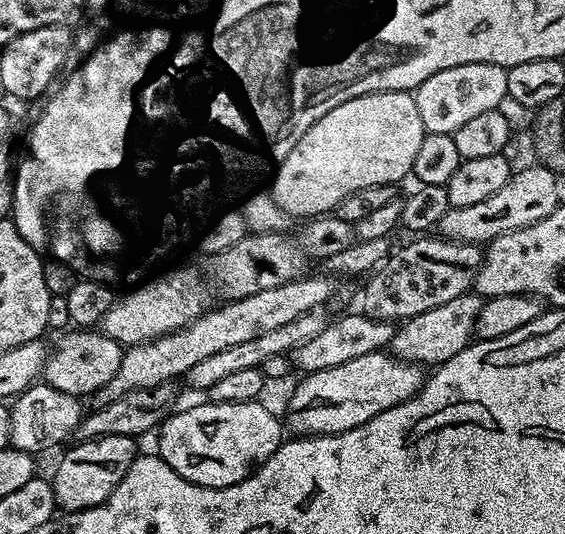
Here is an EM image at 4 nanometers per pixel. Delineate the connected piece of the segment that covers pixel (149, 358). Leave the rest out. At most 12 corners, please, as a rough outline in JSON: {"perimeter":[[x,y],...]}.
{"perimeter":[[296,278],[127,347],[105,406],[320,310],[337,283]]}

